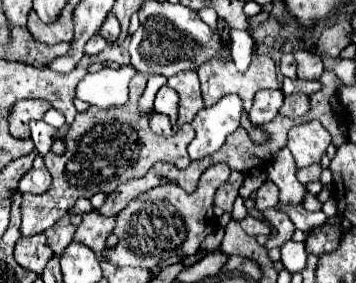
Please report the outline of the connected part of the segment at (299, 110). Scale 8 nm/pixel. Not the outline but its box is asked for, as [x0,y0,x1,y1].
[280,94,310,118]

